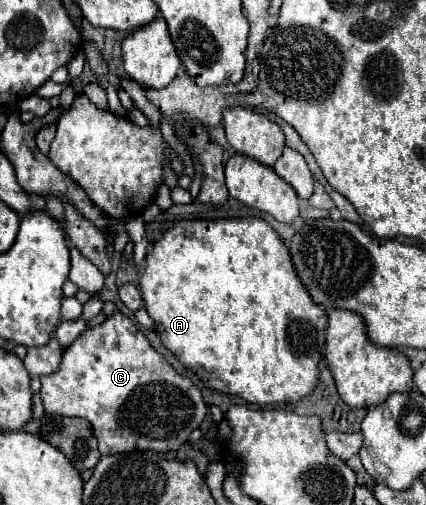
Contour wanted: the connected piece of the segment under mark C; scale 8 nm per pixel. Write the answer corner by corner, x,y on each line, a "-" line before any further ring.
119,311
109,315
101,325
81,333
73,345
63,349
59,369
39,379
45,411
87,419
95,429
101,455
131,449
177,451
207,413
201,391
193,381
179,375
149,345
135,323

